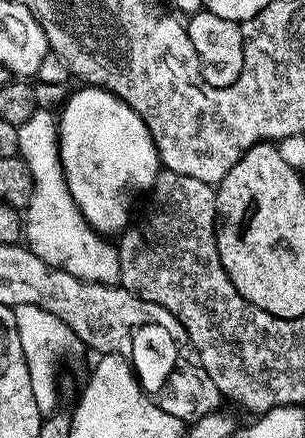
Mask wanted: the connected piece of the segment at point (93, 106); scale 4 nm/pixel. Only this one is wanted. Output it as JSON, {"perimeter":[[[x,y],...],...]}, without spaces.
{"perimeter":[[[86,84],[81,88],[83,90],[76,91],[62,110],[62,119],[58,122],[56,135],[56,158],[62,167],[64,186],[69,199],[78,206],[86,221],[103,236],[118,236],[131,225],[130,209],[133,208],[134,201],[154,187],[154,181],[160,173],[158,150],[144,120],[128,103],[101,86]]]}

